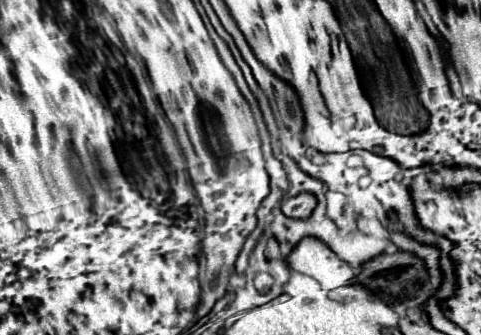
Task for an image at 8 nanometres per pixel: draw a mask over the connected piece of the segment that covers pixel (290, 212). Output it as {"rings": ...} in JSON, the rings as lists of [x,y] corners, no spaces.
{"rings":[[[299,194],[295,198],[287,198],[283,204],[281,204],[281,212],[287,216],[287,218],[295,218],[295,220],[303,220],[303,218],[309,218],[313,208],[315,208],[317,200],[313,194]]]}

